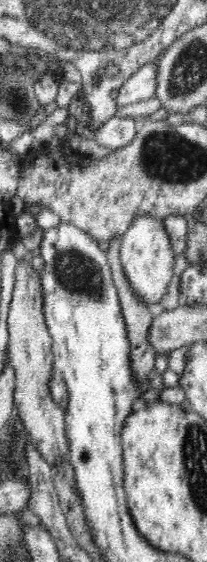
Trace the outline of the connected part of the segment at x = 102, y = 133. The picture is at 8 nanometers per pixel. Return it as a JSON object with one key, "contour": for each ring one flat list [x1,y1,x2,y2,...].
{"contour":[[114,115,112,119,104,120,95,129,94,135,100,145,117,150,130,143,136,133,132,116,124,118]]}

